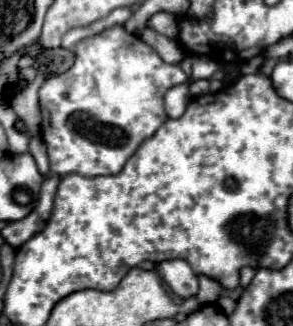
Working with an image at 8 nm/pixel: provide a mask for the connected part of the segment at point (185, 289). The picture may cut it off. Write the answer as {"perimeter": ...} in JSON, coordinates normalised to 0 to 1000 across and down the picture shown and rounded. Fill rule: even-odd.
{"perimeter":[[[577,794],[577,801],[549,801],[543,813],[543,844],[549,856],[563,856],[563,868],[618,911],[638,917],[652,905],[672,899],[672,844],[659,837],[659,825],[645,819],[638,801],[625,794]]]}

